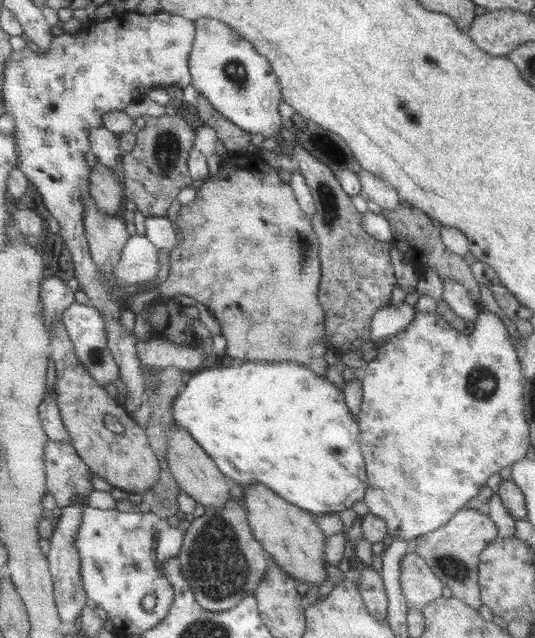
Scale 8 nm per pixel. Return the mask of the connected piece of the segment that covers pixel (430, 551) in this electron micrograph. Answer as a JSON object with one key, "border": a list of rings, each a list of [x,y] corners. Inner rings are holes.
{"border":[[[465,506],[441,528],[418,536],[412,543],[412,548],[429,565],[444,586],[451,589],[453,597],[479,611],[482,605],[478,585],[479,555],[488,542],[497,538],[498,528],[487,512]]]}

